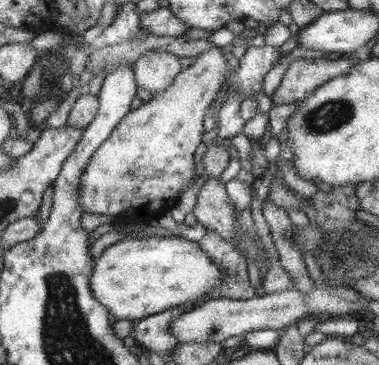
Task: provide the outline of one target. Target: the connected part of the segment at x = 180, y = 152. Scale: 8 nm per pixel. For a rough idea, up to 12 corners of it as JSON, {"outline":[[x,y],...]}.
{"outline":[[220,47],[132,110],[82,176],[88,213],[179,202],[204,115]]}

